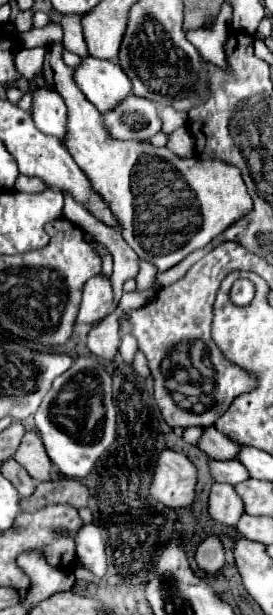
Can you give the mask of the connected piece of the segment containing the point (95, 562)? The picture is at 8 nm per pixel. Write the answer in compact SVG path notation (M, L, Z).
M96 523L84 524L84 528L78 532L76 555L94 576L102 578L106 574L108 562L104 552L104 540Z

